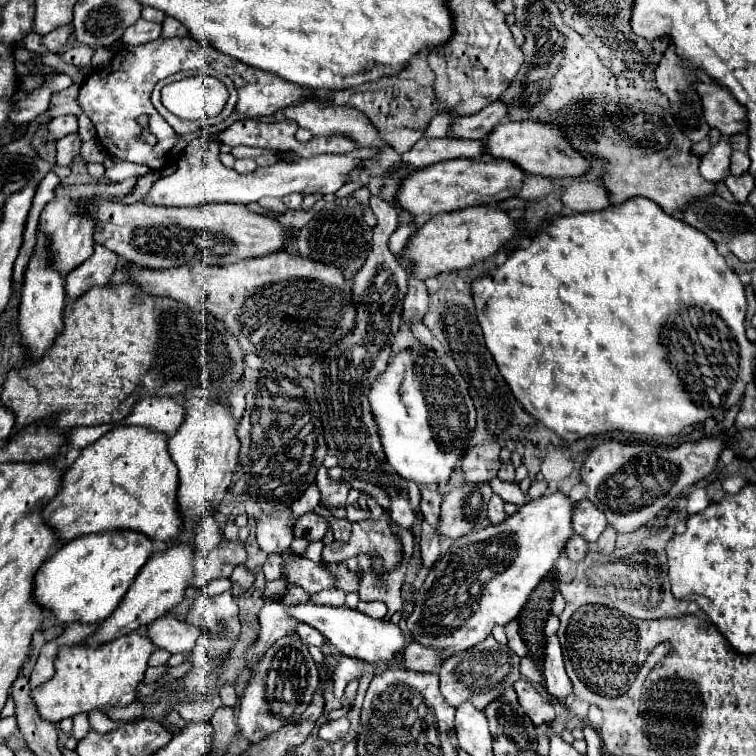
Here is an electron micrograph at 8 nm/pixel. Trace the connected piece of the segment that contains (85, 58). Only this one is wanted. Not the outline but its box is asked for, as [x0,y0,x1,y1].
[61,46,94,66]

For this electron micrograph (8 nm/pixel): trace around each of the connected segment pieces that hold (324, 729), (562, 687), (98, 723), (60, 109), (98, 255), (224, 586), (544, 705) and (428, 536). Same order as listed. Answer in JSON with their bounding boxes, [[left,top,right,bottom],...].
[[319,718,349,742],[543,636,573,698],[89,712,119,734],[47,84,81,118],[65,244,117,300],[205,578,231,594],[513,678,555,726],[421,520,441,568]]

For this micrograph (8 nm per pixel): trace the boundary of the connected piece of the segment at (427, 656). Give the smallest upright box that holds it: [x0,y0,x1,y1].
[401,642,441,672]

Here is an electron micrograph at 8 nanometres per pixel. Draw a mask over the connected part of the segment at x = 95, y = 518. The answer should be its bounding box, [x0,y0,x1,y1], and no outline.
[41,426,183,544]

